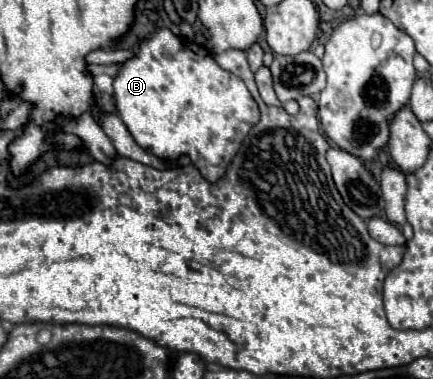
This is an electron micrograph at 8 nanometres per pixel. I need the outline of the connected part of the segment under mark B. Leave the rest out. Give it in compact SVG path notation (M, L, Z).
M159 28L151 38L141 42L139 52L131 60L121 64L117 76L113 78L113 98L121 120L145 152L163 160L187 154L209 182L217 182L225 174L245 134L259 120L259 108L243 80L223 70L205 46L183 40L169 28Z

